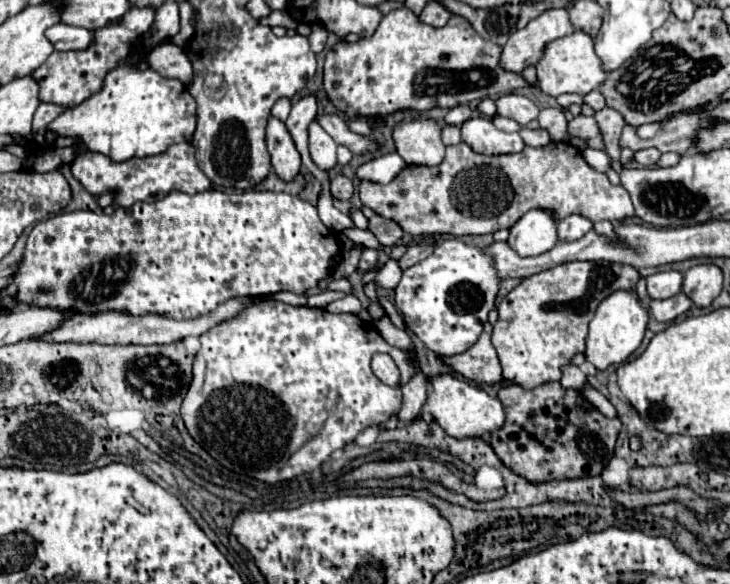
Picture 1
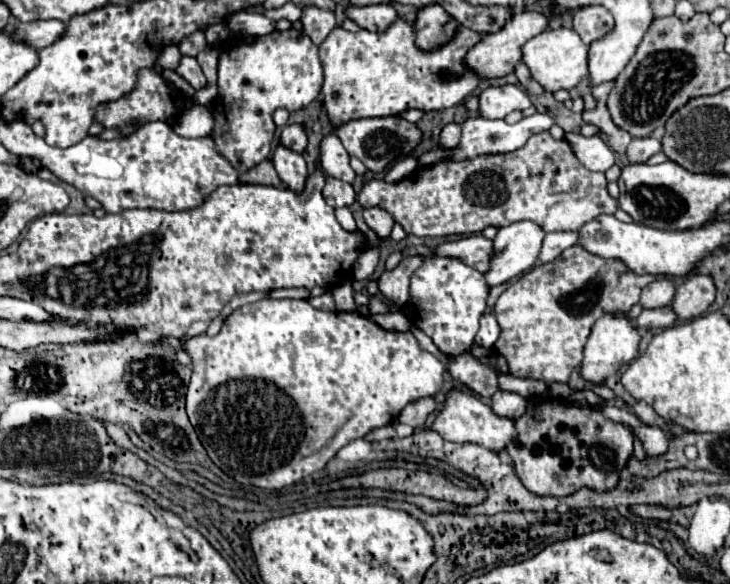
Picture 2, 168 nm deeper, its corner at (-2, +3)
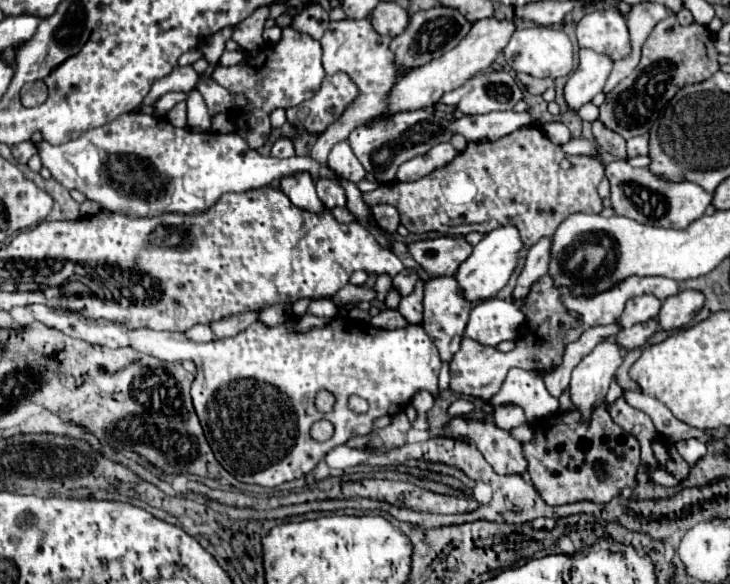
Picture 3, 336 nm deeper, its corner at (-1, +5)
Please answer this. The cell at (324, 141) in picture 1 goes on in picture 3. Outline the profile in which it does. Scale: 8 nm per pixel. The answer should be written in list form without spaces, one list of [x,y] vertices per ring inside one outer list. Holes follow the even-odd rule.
[[[346,141],[336,143],[332,147],[332,151],[328,155],[328,167],[340,179],[346,179],[346,181],[352,181],[352,183],[360,183],[364,179],[364,173],[366,173]]]

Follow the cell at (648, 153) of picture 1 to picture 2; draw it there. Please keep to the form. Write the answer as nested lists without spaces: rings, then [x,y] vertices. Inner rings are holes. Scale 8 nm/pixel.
[[[647,137],[647,139],[633,139],[627,147],[627,159],[631,163],[645,163],[651,155],[661,151],[661,141],[657,141],[655,137]]]

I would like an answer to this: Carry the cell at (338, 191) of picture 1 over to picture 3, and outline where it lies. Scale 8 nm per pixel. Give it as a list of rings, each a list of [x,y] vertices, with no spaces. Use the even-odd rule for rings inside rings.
[[[330,177],[318,179],[316,191],[318,191],[318,197],[322,199],[324,207],[328,207],[328,209],[346,205],[346,191],[338,179],[330,179]]]

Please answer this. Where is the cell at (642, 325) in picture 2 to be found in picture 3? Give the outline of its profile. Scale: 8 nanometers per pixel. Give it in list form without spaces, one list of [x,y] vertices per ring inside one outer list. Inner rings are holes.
[[[650,319],[646,323],[636,323],[634,327],[628,327],[628,329],[622,329],[618,335],[616,335],[616,341],[624,347],[624,349],[634,349],[634,347],[642,347],[646,343],[646,339],[650,335],[654,335],[658,331],[658,321],[656,319]]]

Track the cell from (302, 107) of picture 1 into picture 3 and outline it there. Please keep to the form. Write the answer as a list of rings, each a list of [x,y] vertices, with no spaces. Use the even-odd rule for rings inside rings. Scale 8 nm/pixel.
[[[278,137],[276,143],[272,145],[272,157],[278,157],[278,159],[288,159],[288,157],[294,157],[294,143],[292,139],[288,137]]]

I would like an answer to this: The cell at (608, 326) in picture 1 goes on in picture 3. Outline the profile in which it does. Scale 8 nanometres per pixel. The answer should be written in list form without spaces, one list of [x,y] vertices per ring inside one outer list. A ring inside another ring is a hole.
[[[604,339],[574,367],[570,395],[574,407],[582,411],[584,419],[590,417],[596,405],[604,403],[612,377],[622,359],[622,347],[614,339]]]

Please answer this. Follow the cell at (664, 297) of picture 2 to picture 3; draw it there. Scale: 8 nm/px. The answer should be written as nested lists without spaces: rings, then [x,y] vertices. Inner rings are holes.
[[[638,295],[638,297],[632,297],[628,303],[626,303],[626,309],[620,317],[620,325],[622,327],[632,327],[636,323],[642,323],[642,321],[648,321],[648,319],[654,319],[658,315],[662,307],[662,301],[654,295]]]

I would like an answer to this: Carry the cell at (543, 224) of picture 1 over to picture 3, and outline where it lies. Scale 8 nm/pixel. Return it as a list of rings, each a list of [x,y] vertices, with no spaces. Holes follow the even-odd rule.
[[[506,225],[506,227],[498,227],[498,229],[490,231],[474,247],[472,255],[456,271],[456,279],[458,279],[460,287],[464,289],[466,299],[468,301],[480,301],[480,299],[494,297],[508,283],[510,275],[514,273],[522,249],[524,249],[524,243],[522,243],[522,239],[518,235],[518,229],[514,225]]]

